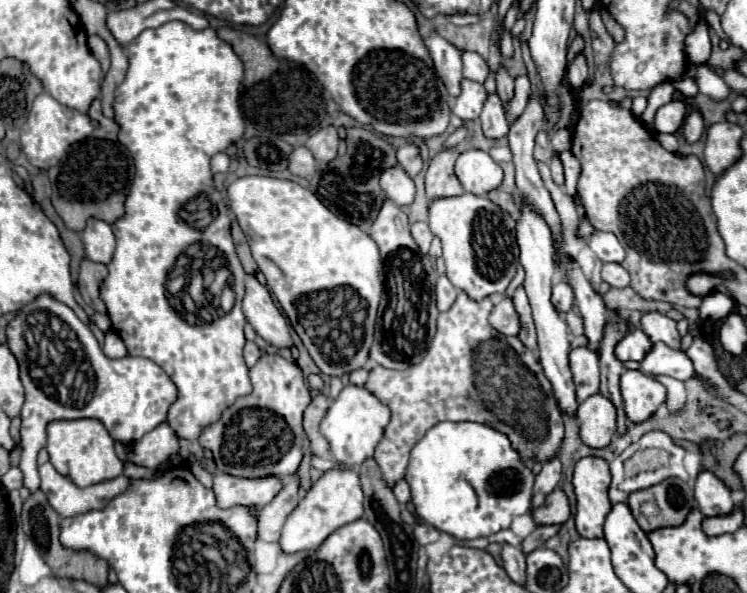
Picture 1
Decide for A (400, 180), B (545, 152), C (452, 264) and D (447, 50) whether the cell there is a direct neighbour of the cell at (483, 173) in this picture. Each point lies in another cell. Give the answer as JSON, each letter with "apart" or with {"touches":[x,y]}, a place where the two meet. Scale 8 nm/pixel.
{"A":"apart","B":"apart","C":{"touches":[475,193]},"D":"apart"}

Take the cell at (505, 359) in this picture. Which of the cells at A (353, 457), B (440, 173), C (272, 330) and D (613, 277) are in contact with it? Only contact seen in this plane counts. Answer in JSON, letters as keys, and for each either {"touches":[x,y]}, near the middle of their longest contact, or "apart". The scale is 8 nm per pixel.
{"A":{"touches":[389,415]},"B":"apart","C":"apart","D":"apart"}

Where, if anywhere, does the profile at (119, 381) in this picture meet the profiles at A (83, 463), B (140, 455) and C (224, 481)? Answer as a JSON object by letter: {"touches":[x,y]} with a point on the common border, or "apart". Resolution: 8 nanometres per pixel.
{"A":{"touches":[75,419]},"B":{"touches":[139,437]},"C":"apart"}

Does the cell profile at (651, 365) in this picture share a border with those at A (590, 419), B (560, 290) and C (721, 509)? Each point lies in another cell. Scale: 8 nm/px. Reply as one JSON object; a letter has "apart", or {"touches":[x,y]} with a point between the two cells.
{"A":"apart","B":"apart","C":"apart"}

